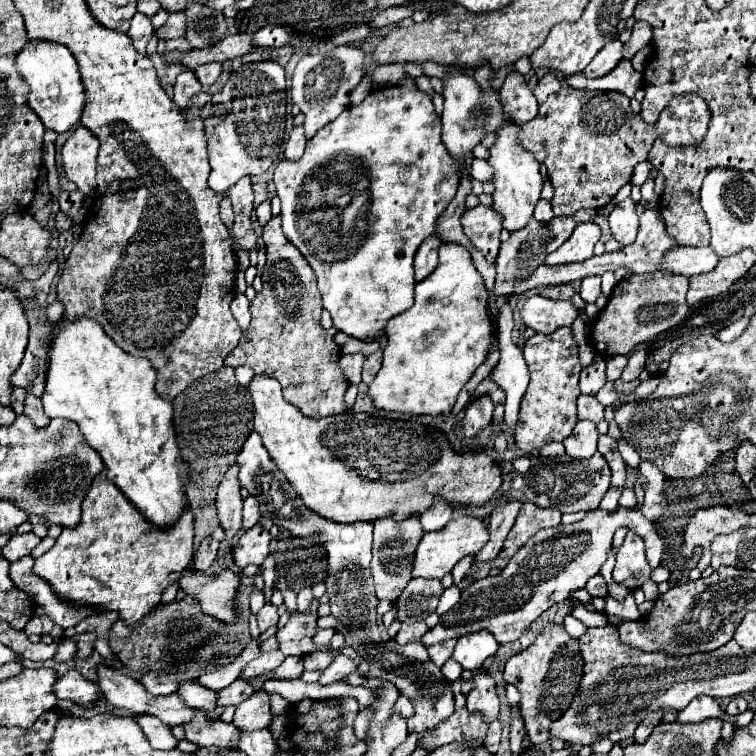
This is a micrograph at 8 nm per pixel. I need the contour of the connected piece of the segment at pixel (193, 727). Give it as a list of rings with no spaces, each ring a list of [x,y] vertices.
[[[197,710],[189,722],[183,724],[185,738],[199,746],[217,746],[217,748],[235,748],[239,736],[233,724],[223,720],[209,720],[209,712]]]

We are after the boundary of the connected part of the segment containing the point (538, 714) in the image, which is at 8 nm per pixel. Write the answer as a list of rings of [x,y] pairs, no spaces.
[[[549,622],[537,634],[535,642],[521,650],[519,654],[511,656],[505,664],[505,682],[517,686],[521,694],[521,716],[527,728],[527,736],[533,746],[547,742],[549,726],[565,714],[567,706],[573,702],[579,684],[583,678],[583,656],[577,638],[571,638],[563,624]]]

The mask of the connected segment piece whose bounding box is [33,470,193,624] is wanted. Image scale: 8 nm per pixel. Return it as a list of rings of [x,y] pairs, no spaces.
[[[105,470],[93,478],[91,488],[81,506],[81,522],[77,528],[63,528],[55,546],[35,560],[33,572],[45,578],[53,590],[65,598],[79,604],[97,606],[101,610],[117,610],[121,620],[135,624],[161,600],[163,590],[181,578],[193,558],[193,512],[183,510],[181,518],[171,526],[155,526],[133,506],[133,502],[105,478]]]

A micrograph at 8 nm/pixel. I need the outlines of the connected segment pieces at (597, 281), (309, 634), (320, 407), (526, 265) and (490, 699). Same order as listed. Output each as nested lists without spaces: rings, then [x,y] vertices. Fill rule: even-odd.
[[[587,276],[583,282],[581,282],[581,290],[579,290],[581,298],[585,302],[595,302],[601,294],[601,276]]]
[[[293,612],[289,622],[277,630],[279,650],[285,656],[305,656],[317,648],[313,636],[317,632],[317,612]]]
[[[273,216],[265,228],[263,228],[263,242],[267,248],[267,264],[263,268],[263,290],[253,298],[251,302],[251,326],[241,334],[241,340],[237,348],[225,358],[225,366],[239,368],[239,366],[249,366],[257,376],[269,376],[275,378],[283,386],[283,396],[287,402],[297,406],[305,416],[319,420],[325,416],[333,416],[339,412],[345,412],[347,406],[343,402],[343,394],[349,386],[347,378],[343,376],[339,368],[339,346],[333,342],[333,336],[327,334],[327,330],[319,324],[321,316],[321,294],[317,290],[317,280],[315,274],[305,262],[303,254],[293,248],[293,242],[289,242],[281,230],[281,218]]]
[[[577,210],[575,214],[571,216],[557,216],[553,218],[551,222],[543,224],[535,218],[529,218],[527,226],[521,228],[521,230],[515,230],[507,242],[501,242],[501,250],[499,250],[499,256],[497,256],[497,278],[495,278],[495,286],[493,286],[493,292],[489,294],[489,300],[495,302],[497,296],[503,296],[503,294],[513,294],[513,278],[517,278],[517,274],[525,274],[525,270],[535,270],[537,264],[543,264],[545,260],[545,254],[557,250],[573,232],[573,228],[581,222],[593,222],[593,218],[597,216],[595,210]]]
[[[483,668],[473,670],[473,684],[475,688],[467,694],[467,708],[485,714],[489,722],[495,720],[499,714],[499,698],[493,676]]]

